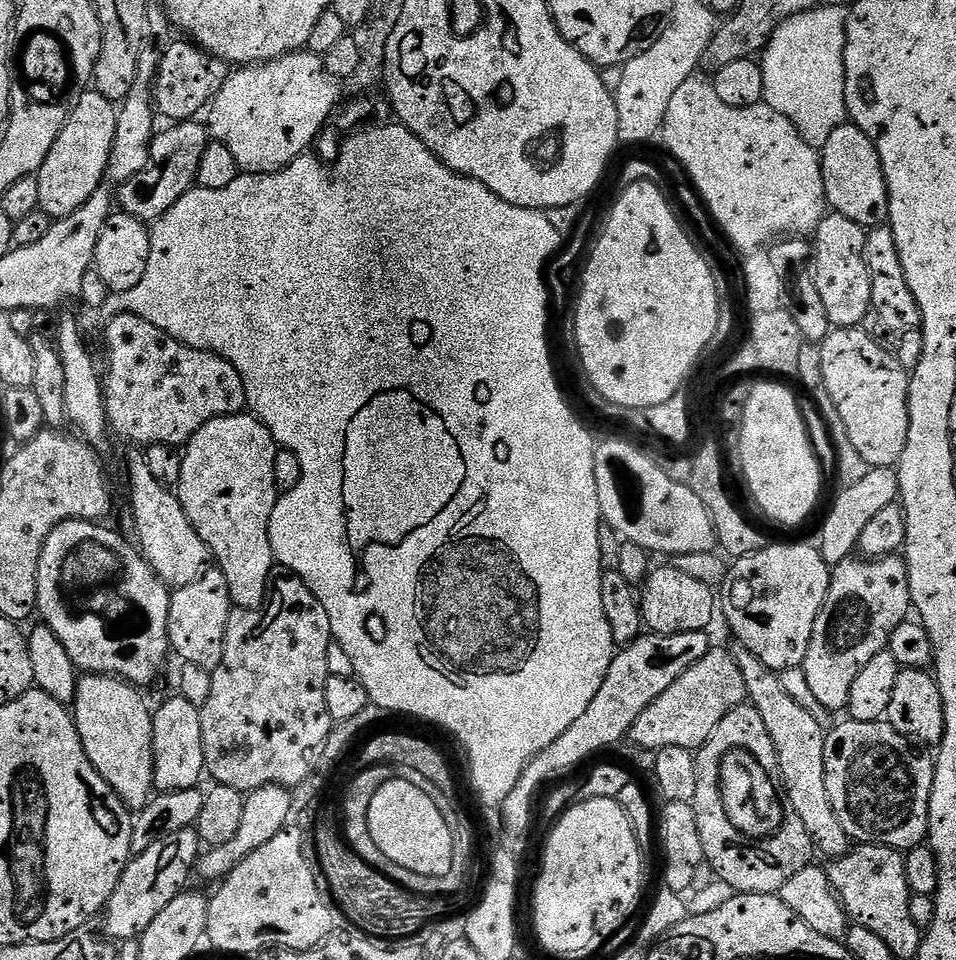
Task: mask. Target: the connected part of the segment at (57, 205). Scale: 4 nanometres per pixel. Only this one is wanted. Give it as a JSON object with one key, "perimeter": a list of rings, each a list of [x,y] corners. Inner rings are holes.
{"perimeter":[[[84,90],[75,97],[71,108],[58,134],[58,142],[50,146],[46,162],[42,162],[36,173],[39,211],[48,218],[74,214],[74,210],[78,210],[78,206],[82,206],[82,202],[94,194],[94,190],[101,188],[112,153],[117,105],[107,100],[101,92]]]}

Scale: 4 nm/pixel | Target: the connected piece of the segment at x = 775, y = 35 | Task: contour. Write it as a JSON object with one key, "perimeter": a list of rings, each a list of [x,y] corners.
{"perimeter":[[[811,8],[782,21],[773,30],[762,53],[763,103],[790,118],[798,134],[817,150],[823,148],[826,138],[848,120],[844,61],[847,25],[847,8]]]}

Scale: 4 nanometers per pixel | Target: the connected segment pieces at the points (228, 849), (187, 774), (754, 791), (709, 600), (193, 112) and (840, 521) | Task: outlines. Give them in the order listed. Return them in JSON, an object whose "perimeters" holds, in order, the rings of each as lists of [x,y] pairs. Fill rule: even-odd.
{"perimeters":[[[[280,784],[262,786],[258,790],[247,793],[242,810],[242,826],[238,826],[238,834],[234,834],[234,838],[230,842],[209,847],[197,859],[195,875],[197,877],[200,875],[204,880],[224,881],[247,856],[254,854],[254,850],[258,850],[258,846],[266,846],[266,842],[270,842],[270,838],[274,838],[279,832],[284,831],[290,820],[291,801],[291,791]]],[[[172,694],[169,700],[164,700],[160,704],[160,709],[157,707],[152,713],[152,782],[157,793],[163,794],[165,792],[181,792],[182,790],[190,790],[197,787],[201,782],[200,779],[205,779],[206,769],[204,766],[204,751],[202,750],[202,718],[200,717],[200,710],[186,702],[186,698],[182,698],[179,694]]],[[[736,748],[724,755],[720,762],[720,793],[726,806],[726,818],[730,818],[730,822],[734,822],[742,834],[767,838],[773,836],[784,823],[786,808],[777,781],[773,773],[760,765],[754,752]]],[[[671,566],[653,567],[642,585],[638,596],[640,612],[644,616],[644,626],[649,633],[690,634],[711,629],[712,619],[718,616],[718,596],[706,582],[689,578]],[[644,591],[644,592],[643,592]]],[[[173,42],[166,54],[162,54],[162,62],[158,66],[156,83],[152,86],[152,102],[161,117],[168,122],[190,120],[200,115],[216,99],[224,83],[228,81],[230,68],[225,61],[219,60],[201,48],[195,42],[180,44]]],[[[869,468],[862,482],[854,482],[849,488],[841,487],[824,525],[820,528],[818,547],[822,558],[830,566],[835,566],[849,559],[857,551],[862,530],[870,518],[875,518],[886,506],[897,503],[900,494],[900,473],[896,468]]]]}

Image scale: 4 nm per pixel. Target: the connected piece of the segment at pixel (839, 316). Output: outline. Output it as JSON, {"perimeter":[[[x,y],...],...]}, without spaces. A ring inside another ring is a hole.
{"perimeter":[[[833,211],[825,214],[816,227],[810,244],[810,264],[814,269],[814,283],[818,286],[822,306],[826,306],[826,318],[830,318],[833,328],[863,325],[866,314],[872,311],[870,270],[866,270],[864,253],[867,237],[868,232],[858,226],[858,222],[850,222],[850,218],[842,218],[842,214]]]}

